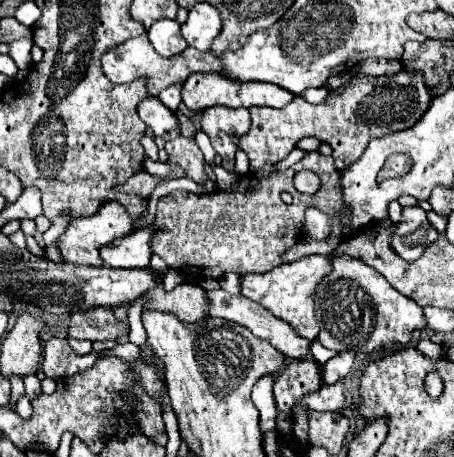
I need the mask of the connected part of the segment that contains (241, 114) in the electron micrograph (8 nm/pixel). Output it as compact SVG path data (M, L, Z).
M214 106L202 116L202 130L210 136L214 150L222 156L222 168L234 172L234 154L238 140L250 130L250 112L246 108Z

